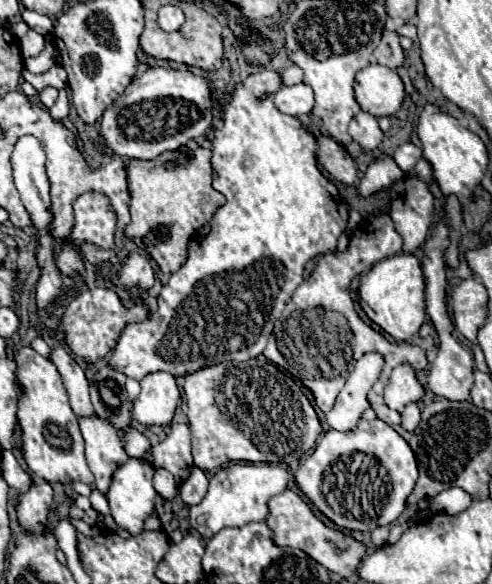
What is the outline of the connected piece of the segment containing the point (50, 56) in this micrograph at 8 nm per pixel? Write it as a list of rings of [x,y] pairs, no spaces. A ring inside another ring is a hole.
[[[46,43],[46,49],[38,57],[32,57],[32,59],[24,61],[24,69],[30,71],[30,73],[40,75],[40,73],[48,71],[56,63],[56,57],[58,57],[56,45],[54,43]]]

